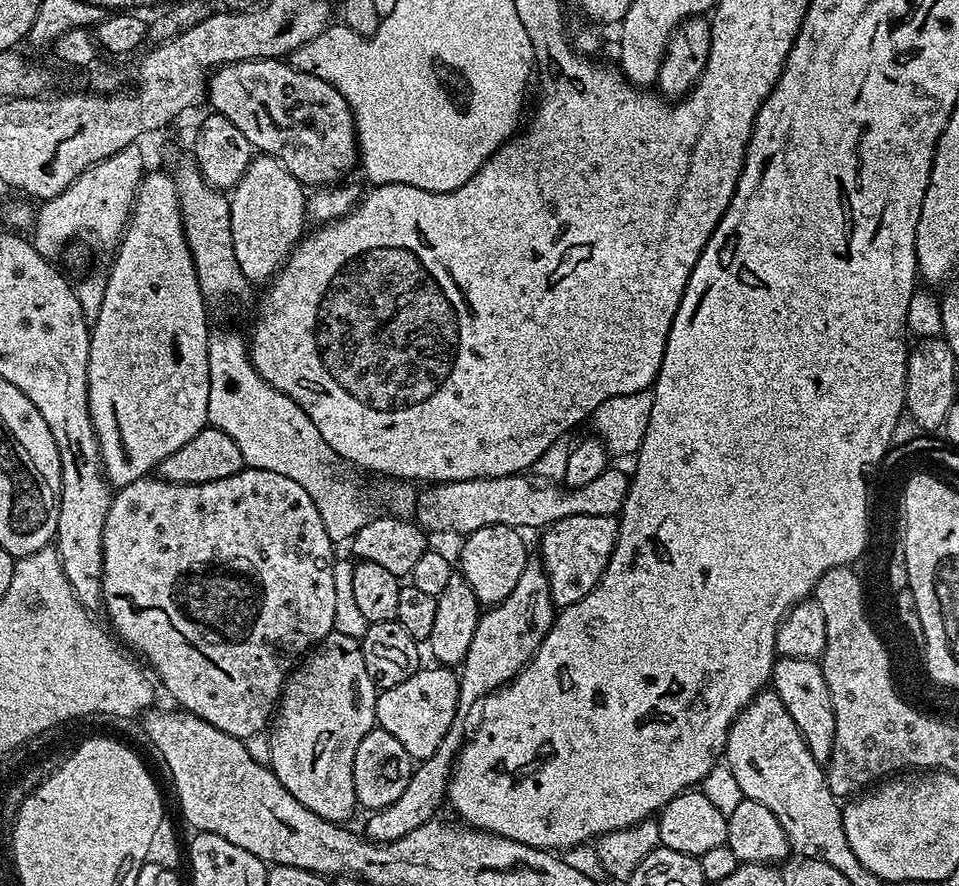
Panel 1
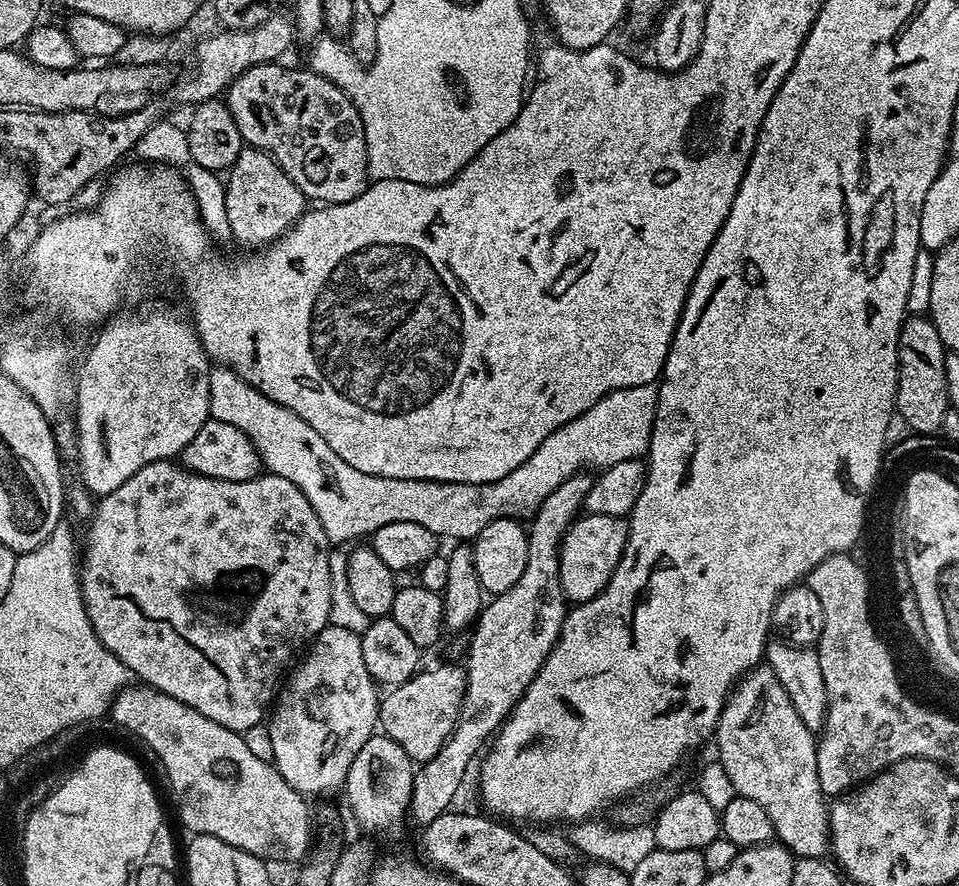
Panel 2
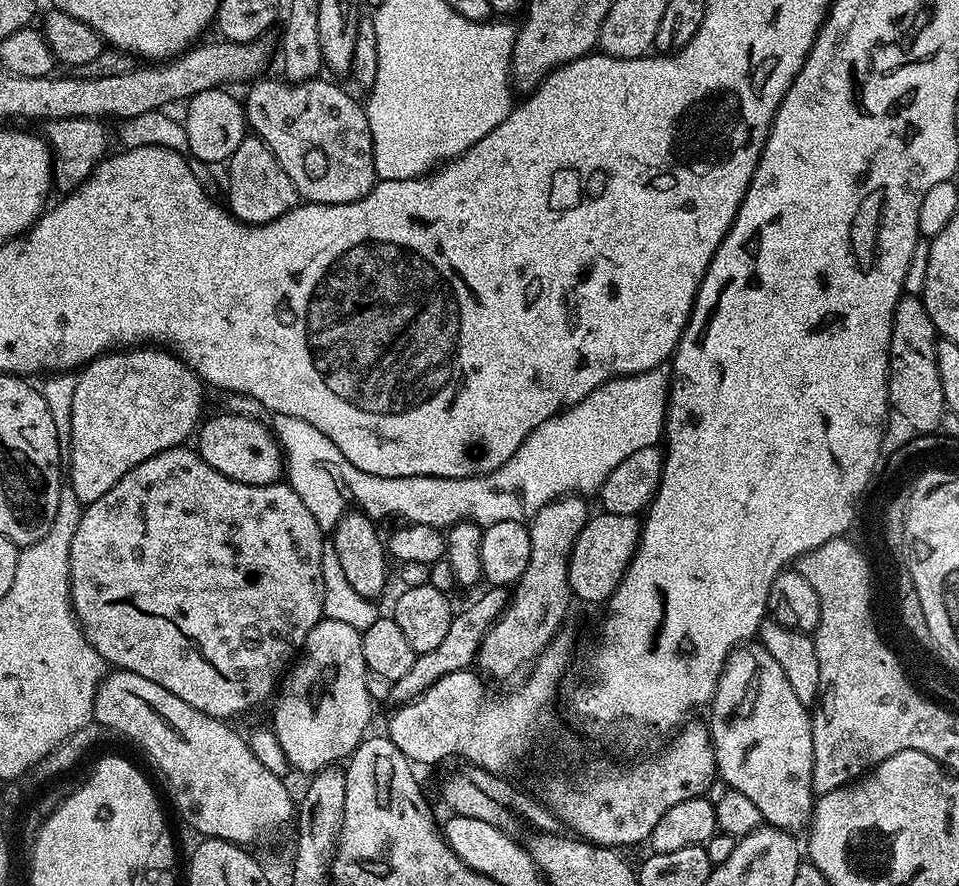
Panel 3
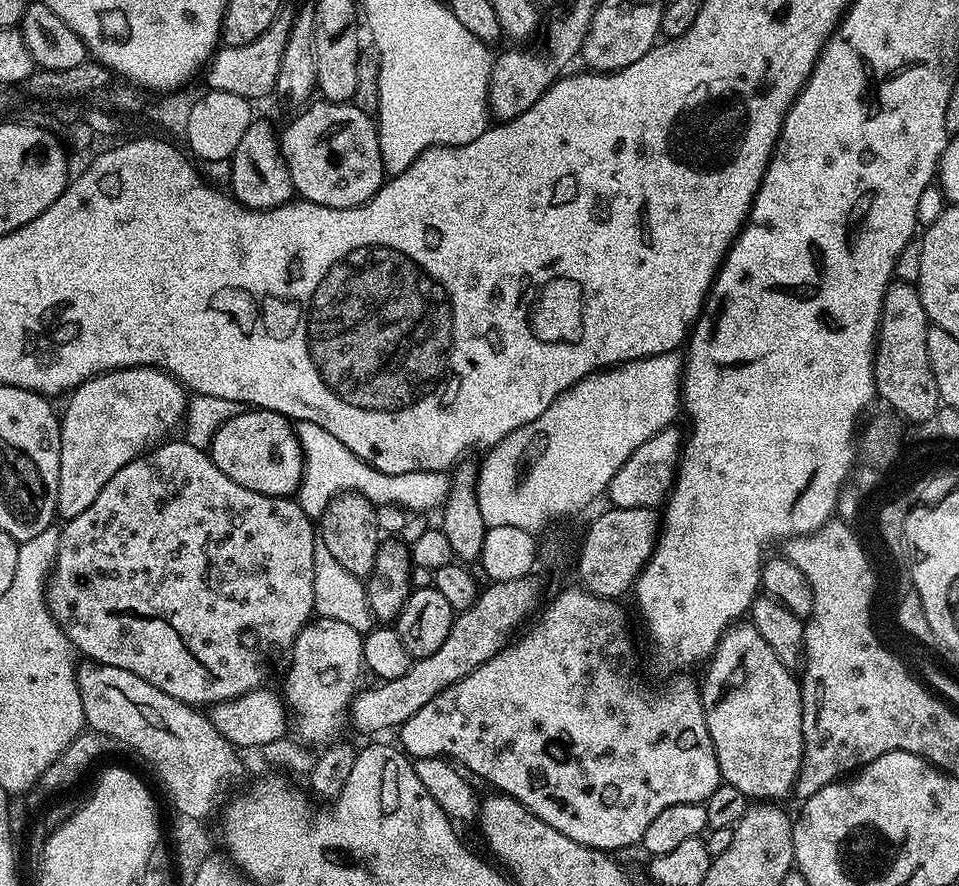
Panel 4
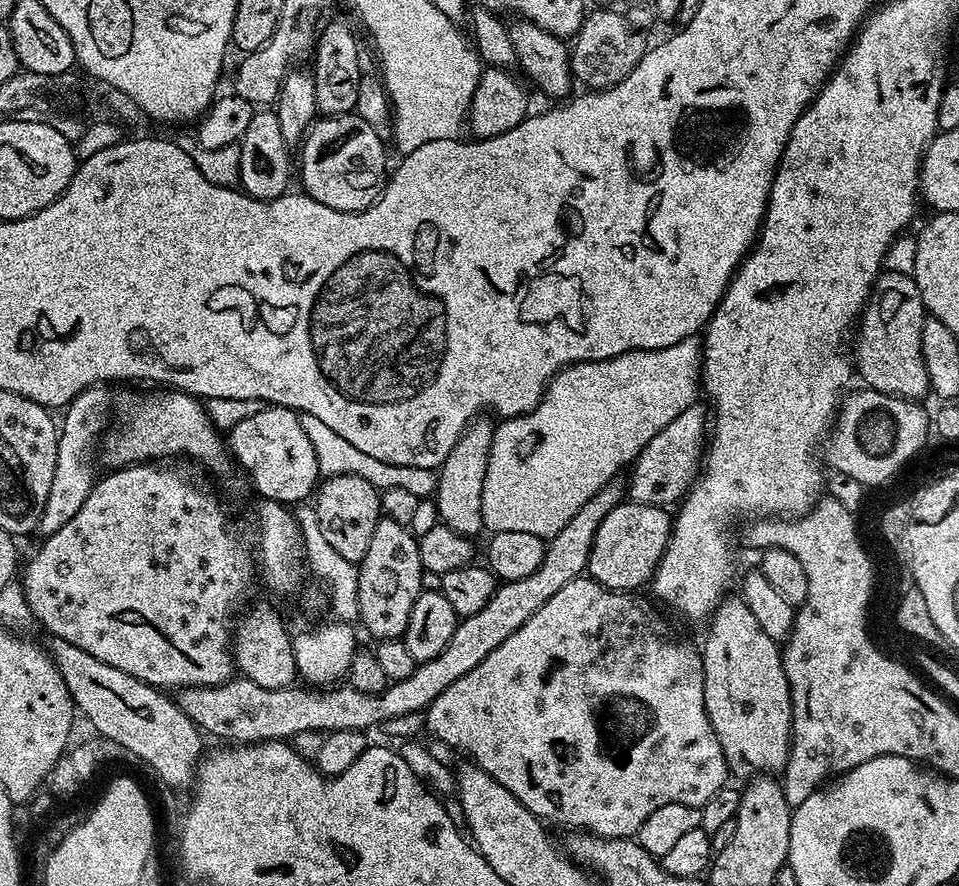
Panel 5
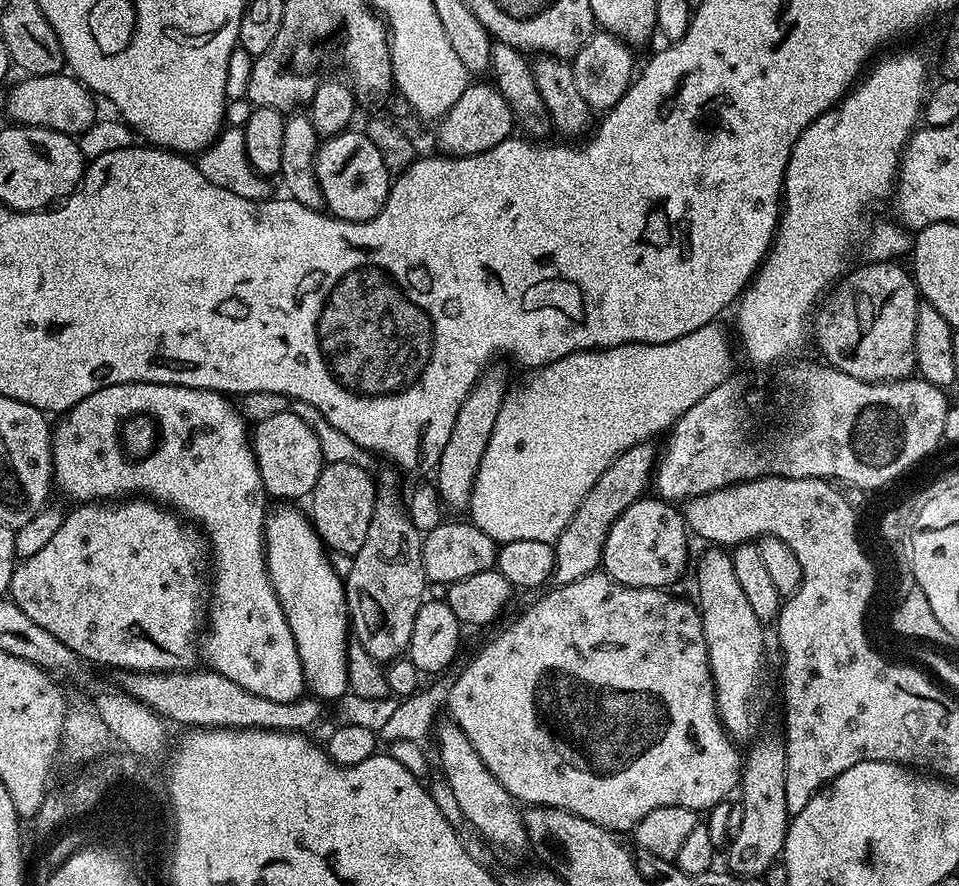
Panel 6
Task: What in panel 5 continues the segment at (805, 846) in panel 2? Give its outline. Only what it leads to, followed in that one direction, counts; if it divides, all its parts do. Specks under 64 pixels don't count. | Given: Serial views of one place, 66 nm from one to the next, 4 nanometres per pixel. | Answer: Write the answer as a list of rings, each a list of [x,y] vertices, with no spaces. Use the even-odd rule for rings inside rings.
[[[739,595],[731,596],[717,604],[707,625],[708,637],[702,643],[706,714],[733,777],[755,778],[761,774],[780,774],[788,766],[788,750],[792,747],[792,695],[784,669],[782,648],[777,640],[762,630],[761,623],[754,618],[746,602]]]

